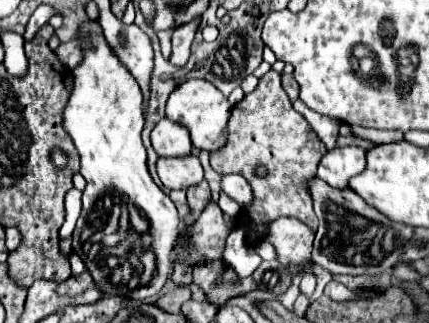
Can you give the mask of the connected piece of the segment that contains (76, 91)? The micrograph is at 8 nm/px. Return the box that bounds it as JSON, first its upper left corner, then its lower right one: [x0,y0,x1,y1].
[63,20,179,296]

